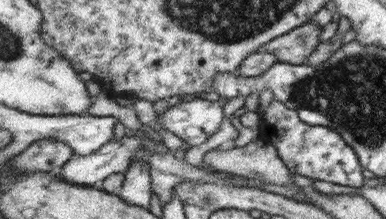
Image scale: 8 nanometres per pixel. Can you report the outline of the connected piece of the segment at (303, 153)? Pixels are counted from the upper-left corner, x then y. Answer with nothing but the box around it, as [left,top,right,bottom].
[258,99,362,186]

